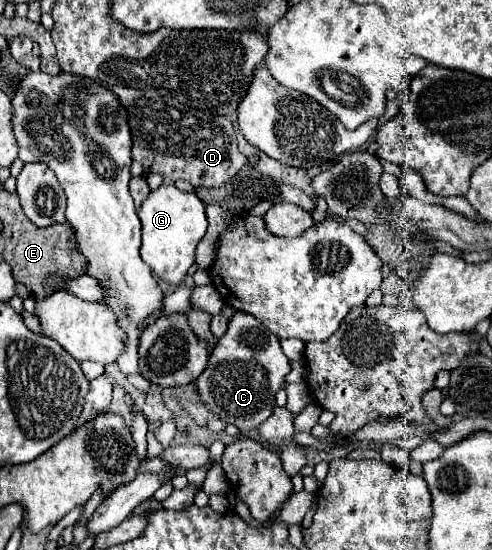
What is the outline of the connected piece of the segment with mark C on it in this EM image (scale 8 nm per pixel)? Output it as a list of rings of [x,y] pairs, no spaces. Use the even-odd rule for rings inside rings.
[[[235,312],[235,316],[229,320],[227,334],[217,342],[209,356],[209,366],[197,378],[195,386],[209,410],[245,432],[259,428],[259,424],[271,416],[275,392],[283,386],[289,370],[291,364],[281,352],[279,338],[273,336],[273,332],[269,332],[251,314]]]

